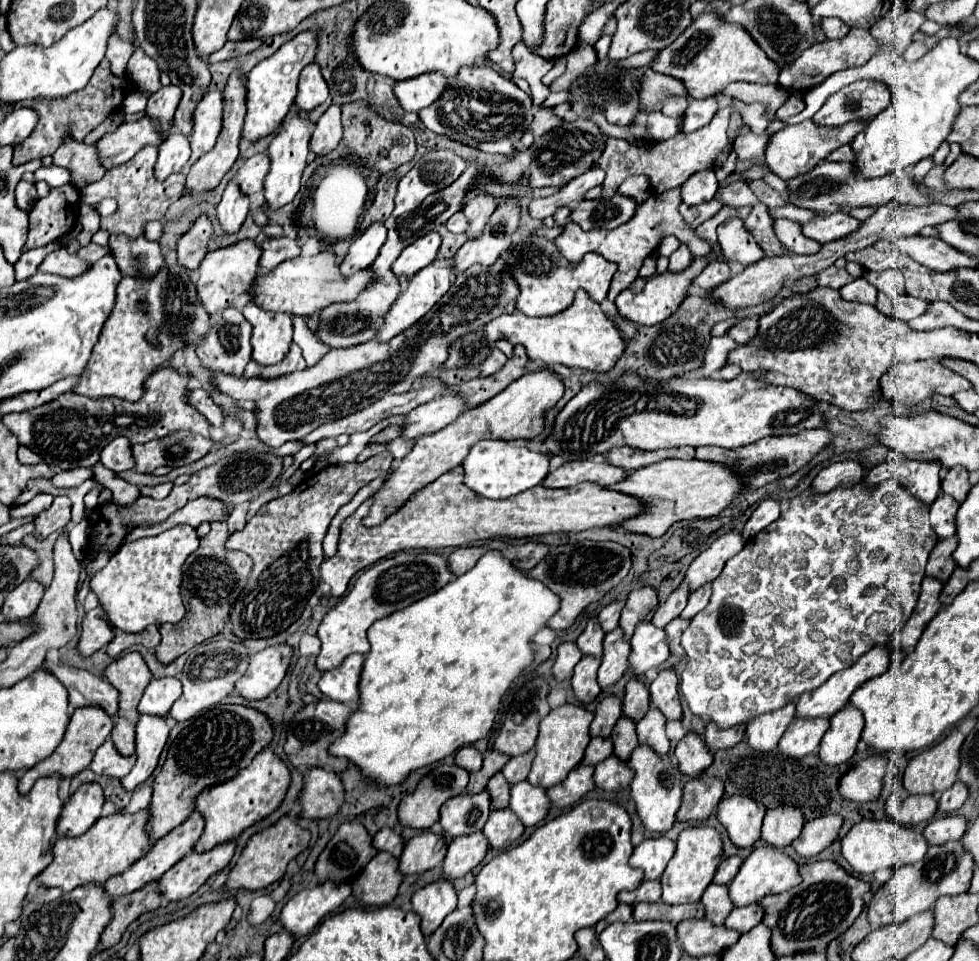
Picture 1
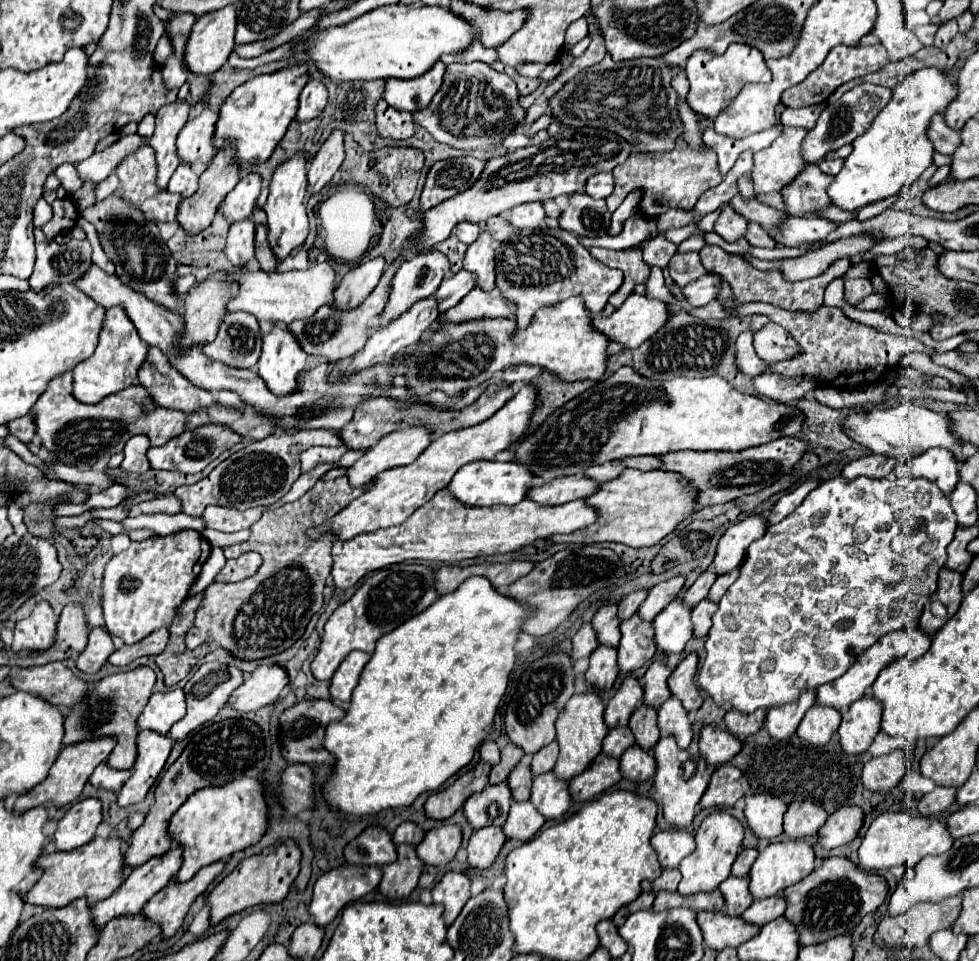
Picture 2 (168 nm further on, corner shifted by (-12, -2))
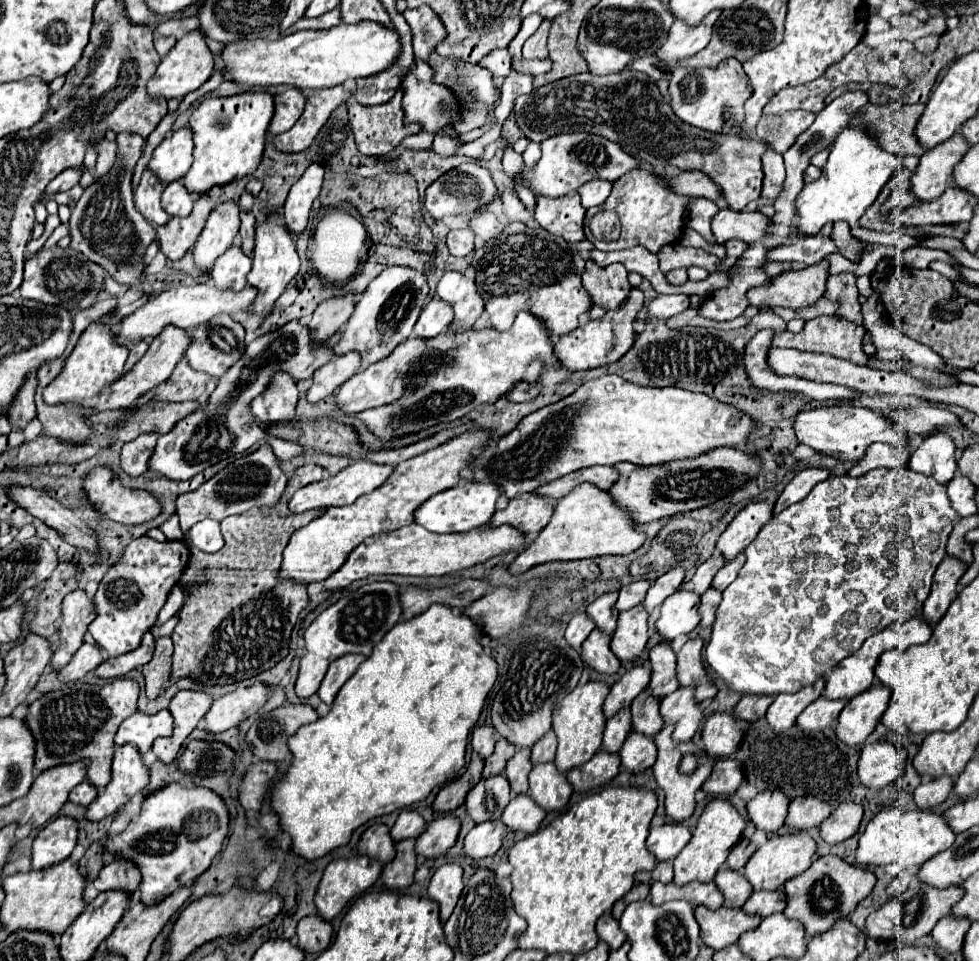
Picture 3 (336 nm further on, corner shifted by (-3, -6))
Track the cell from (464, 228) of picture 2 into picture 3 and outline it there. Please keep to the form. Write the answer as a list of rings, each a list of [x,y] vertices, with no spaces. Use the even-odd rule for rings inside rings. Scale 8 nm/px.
[[[456,229],[448,233],[448,249],[454,257],[466,257],[474,251],[474,233],[470,229]]]

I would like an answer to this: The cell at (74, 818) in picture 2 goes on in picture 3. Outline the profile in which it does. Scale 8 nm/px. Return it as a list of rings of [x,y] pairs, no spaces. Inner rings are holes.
[[[58,817],[48,823],[32,847],[32,869],[46,869],[70,857],[78,835],[78,823],[70,817]]]

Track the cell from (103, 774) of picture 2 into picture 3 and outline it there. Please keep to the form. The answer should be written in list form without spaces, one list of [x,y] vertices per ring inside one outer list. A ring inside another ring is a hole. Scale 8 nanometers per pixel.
[[[82,781],[82,783],[78,783],[78,785],[70,791],[68,801],[74,803],[74,805],[86,807],[86,805],[90,805],[90,801],[94,801],[96,795],[98,795],[98,791],[96,791],[88,781]]]

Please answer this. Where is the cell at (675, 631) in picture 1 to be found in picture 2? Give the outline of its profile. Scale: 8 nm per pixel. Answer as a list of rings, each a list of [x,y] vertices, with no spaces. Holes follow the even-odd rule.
[[[703,599],[699,605],[693,607],[691,613],[691,623],[693,623],[693,637],[705,637],[709,627],[711,627],[711,617],[715,613],[717,605],[711,603],[709,599]]]

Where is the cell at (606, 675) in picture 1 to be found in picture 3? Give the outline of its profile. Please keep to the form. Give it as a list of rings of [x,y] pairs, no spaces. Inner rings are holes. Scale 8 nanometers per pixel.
[[[636,605],[618,617],[618,627],[612,637],[612,651],[620,661],[636,661],[648,641],[648,613]]]

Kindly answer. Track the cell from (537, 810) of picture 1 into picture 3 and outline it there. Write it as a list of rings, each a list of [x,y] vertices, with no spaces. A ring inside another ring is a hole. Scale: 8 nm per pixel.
[[[550,761],[534,765],[530,771],[528,793],[544,811],[560,811],[572,795],[572,785],[568,783],[566,775]]]

